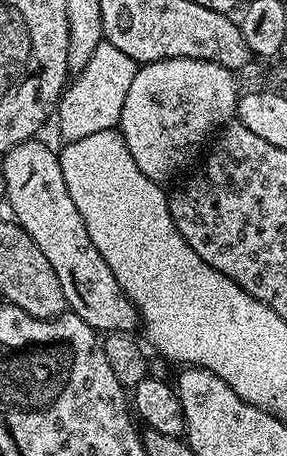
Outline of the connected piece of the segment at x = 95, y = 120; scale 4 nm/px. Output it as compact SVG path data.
M102 41L95 45L91 61L72 76L65 92L57 102L55 124L61 130L65 143L79 141L79 137L91 137L91 133L112 131L120 124L123 113L123 101L127 101L127 92L135 77L139 64L131 57L121 55L115 45Z

